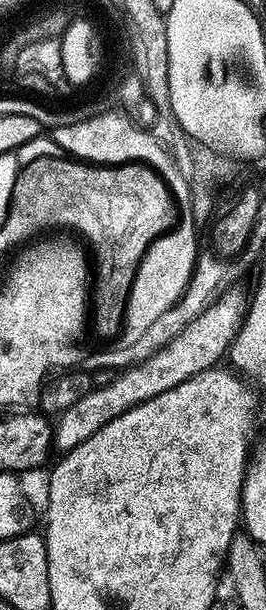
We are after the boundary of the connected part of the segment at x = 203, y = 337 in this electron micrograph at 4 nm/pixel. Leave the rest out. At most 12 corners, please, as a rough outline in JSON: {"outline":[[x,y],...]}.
{"outline":[[222,290],[168,347],[67,408],[64,453],[229,354],[247,295]]}

